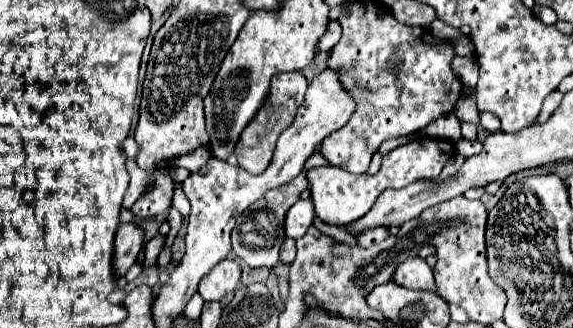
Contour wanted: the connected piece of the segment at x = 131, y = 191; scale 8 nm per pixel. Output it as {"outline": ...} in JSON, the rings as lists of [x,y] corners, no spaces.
{"outline":[[[127,159],[127,171],[131,175],[131,183],[129,183],[129,189],[125,193],[123,207],[131,207],[141,197],[141,193],[145,191],[145,185],[149,181],[149,173],[139,171],[139,165],[135,163],[135,159]]]}

